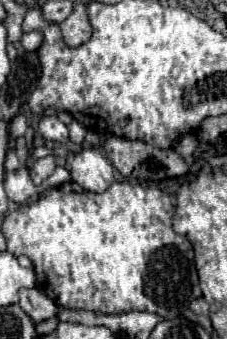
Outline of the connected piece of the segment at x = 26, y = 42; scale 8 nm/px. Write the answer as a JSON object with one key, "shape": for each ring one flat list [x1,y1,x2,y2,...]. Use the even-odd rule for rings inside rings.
{"shape":[[28,32,22,36,20,44,24,46,24,50,36,50,42,44,42,36,40,36,40,32]]}

